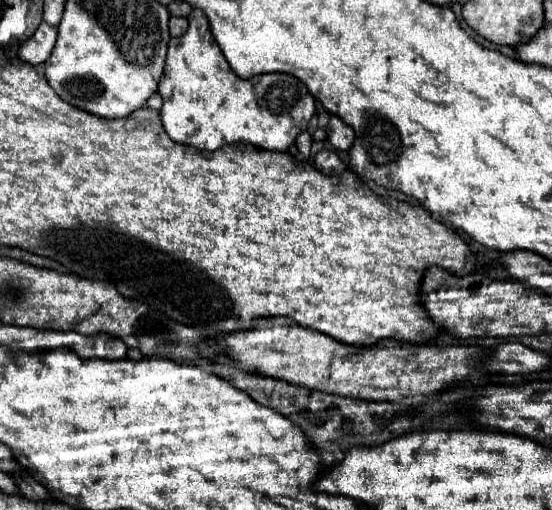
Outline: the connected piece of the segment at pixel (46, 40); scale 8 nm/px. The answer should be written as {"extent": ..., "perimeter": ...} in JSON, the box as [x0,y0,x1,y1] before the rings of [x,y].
{"extent":[18,22,58,66],"perimeter":[[[42,22],[42,24],[36,28],[36,32],[34,32],[26,42],[22,42],[22,46],[20,46],[20,50],[18,50],[18,56],[20,56],[24,62],[32,64],[32,66],[42,64],[42,62],[50,56],[52,48],[54,48],[54,44],[56,44],[56,36],[58,36],[58,34],[56,34],[56,28],[52,28],[50,24]]]}

